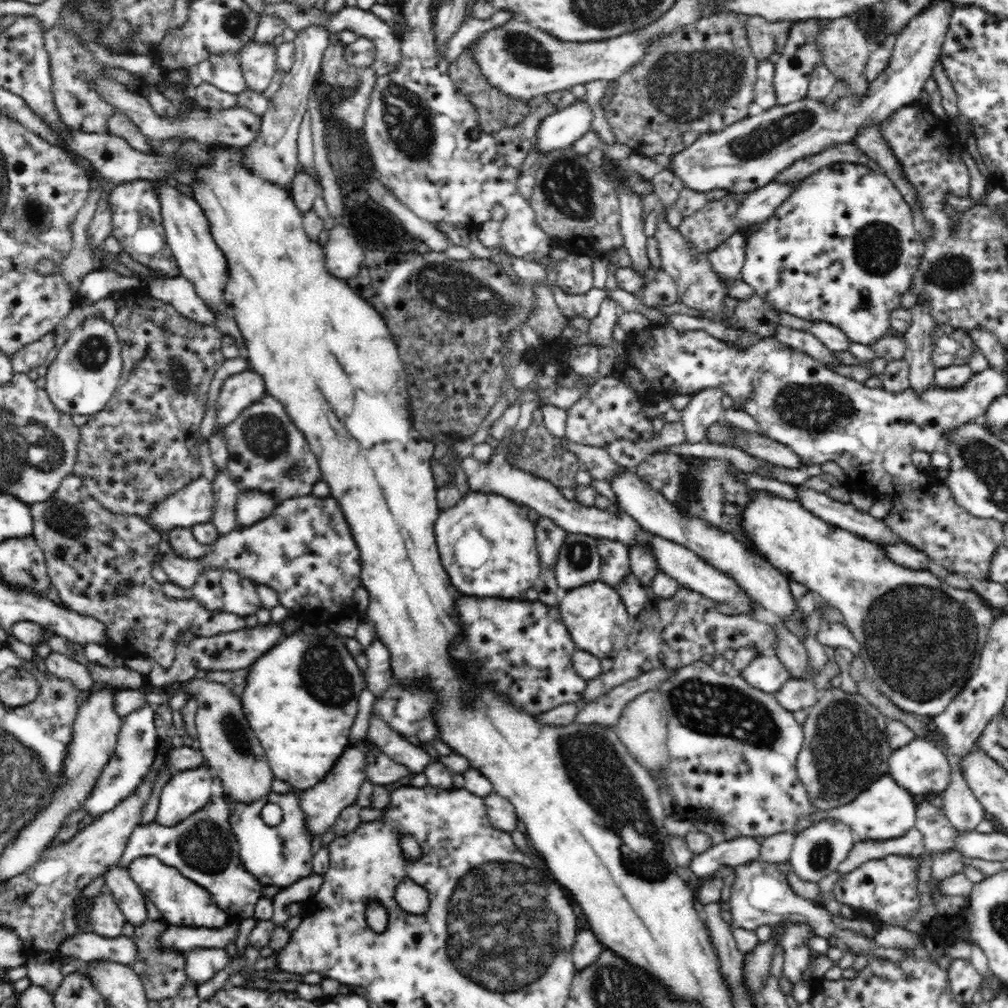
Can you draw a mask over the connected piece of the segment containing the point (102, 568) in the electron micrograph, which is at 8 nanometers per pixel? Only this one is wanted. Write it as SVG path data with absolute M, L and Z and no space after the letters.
M72 473L65 476L64 480L61 482L61 485L58 487L58 490L55 490L54 494L51 494L49 499L44 502L29 505L29 507L31 510L31 515L33 516L32 535L37 539L37 543L43 550L45 562L47 564L46 572L48 573L48 577L50 577L52 584L56 587L56 590L58 590L58 595L60 596L62 602L78 614L89 615L92 618L98 618L101 622L104 622L105 626L108 627L108 637L110 640L110 646L105 646L105 648L120 659L136 657L138 655L142 655L142 657L148 656L152 658L152 661L154 661L157 665L162 666L166 670L171 668L173 661L175 660L175 647L177 646L177 642L175 641L176 638L178 638L178 634L182 634L182 632L193 632L198 637L211 637L217 634L242 630L242 628L246 627L244 617L232 613L210 614L210 612L207 612L206 609L200 607L198 601L194 600L194 597L192 596L187 595L186 597L176 600L166 596L162 585L152 577L151 573L154 557L159 553L158 544L162 542L160 532L154 529L144 519L144 517L140 517L138 515L124 516L106 509L102 506L101 502L98 502L98 499L94 498L93 495L89 493L85 483L78 475L74 475Z

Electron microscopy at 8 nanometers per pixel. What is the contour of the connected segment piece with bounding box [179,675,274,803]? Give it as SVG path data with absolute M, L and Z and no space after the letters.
M201 675L180 684L182 692L198 701L196 712L197 739L207 765L217 778L217 793L223 797L237 799L238 802L254 802L258 798L266 798L272 793L272 770L266 762L266 754L248 726L248 720L242 710L240 698L234 695L224 683L206 680Z

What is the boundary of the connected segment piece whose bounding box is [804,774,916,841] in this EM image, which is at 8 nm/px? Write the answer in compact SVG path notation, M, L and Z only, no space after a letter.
M886 774L864 790L854 801L832 808L825 814L822 811L812 812L804 818L813 822L818 822L824 817L838 819L854 831L854 836L858 840L885 841L904 836L915 827L916 804L913 797L908 790L902 789L889 774Z

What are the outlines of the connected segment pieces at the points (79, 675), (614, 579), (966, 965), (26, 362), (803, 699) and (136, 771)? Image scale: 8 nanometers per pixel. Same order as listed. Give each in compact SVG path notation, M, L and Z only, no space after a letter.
M51 652L44 662L48 673L56 678L70 681L78 691L93 691L94 683L86 666L54 652Z
M596 538L596 543L602 558L599 580L617 589L622 584L624 576L628 576L628 572L632 571L628 547L610 538Z
M965 958L952 959L947 970L950 986L964 1002L970 1004L977 1000L983 978L976 971L972 961Z
M55 333L47 334L45 337L40 338L36 342L30 342L26 346L22 346L12 356L11 365L13 366L13 372L18 374L28 374L32 368L38 368L46 362L50 350L56 346L54 341Z
M791 678L783 688L774 693L782 707L793 713L800 710L810 710L820 697L820 692L810 682L811 680Z
M147 705L140 708L140 710L135 710L124 716L122 722L122 726L118 731L116 748L114 748L114 752L104 770L100 772L101 774L91 794L82 802L82 809L88 810L92 816L114 810L119 802L135 794L139 784L146 777L146 771L150 770L150 766L152 766L154 758L156 758L160 735L156 731L154 707Z

